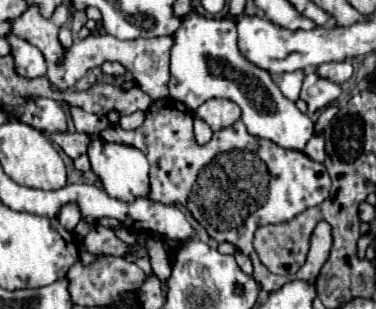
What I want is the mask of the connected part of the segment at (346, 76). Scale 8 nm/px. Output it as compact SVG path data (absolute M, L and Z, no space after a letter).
M341 61L341 63L323 63L319 65L317 73L323 77L323 79L329 79L333 83L345 83L351 79L353 75L353 67L349 61Z

